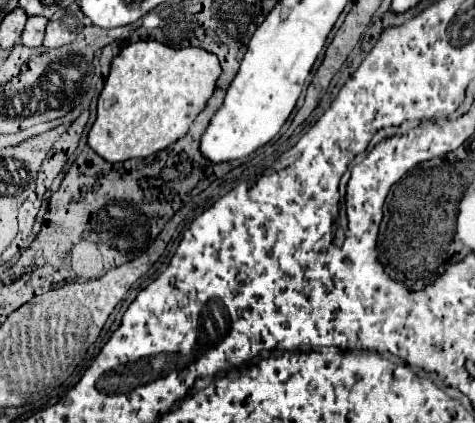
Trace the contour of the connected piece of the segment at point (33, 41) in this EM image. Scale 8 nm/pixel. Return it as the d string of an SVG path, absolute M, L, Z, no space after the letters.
M29 17L25 31L23 31L23 45L27 47L39 47L43 43L47 19L45 17Z

